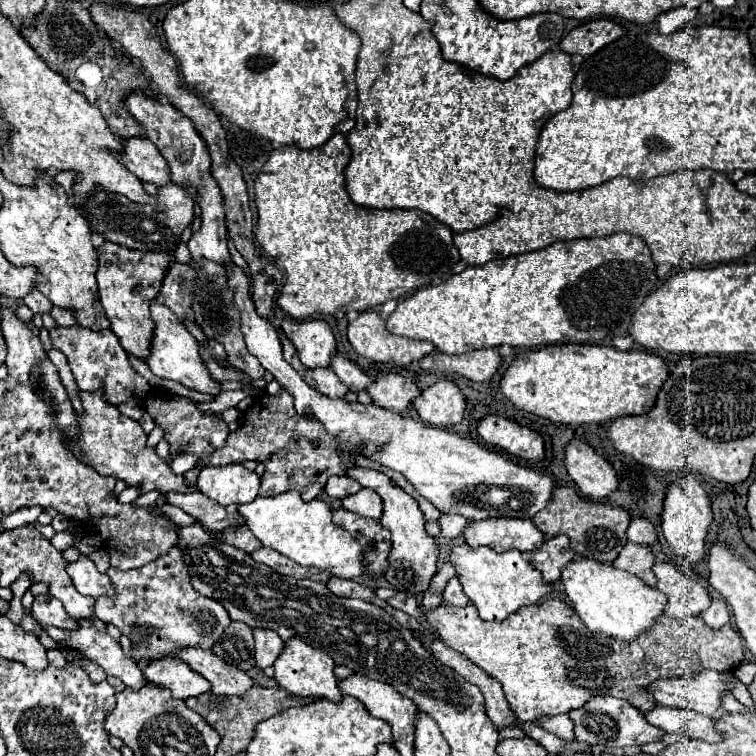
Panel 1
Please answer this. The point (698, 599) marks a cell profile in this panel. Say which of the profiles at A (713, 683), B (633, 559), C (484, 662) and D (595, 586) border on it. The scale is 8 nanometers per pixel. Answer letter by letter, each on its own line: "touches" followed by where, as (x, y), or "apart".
A: apart
B: touches (654, 574)
C: touches (681, 619)
D: touches (665, 595)

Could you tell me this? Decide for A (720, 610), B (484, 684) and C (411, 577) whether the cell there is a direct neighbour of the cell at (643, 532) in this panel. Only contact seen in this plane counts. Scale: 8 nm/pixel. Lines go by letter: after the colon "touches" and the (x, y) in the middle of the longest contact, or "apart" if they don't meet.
A: apart
B: apart
C: apart

